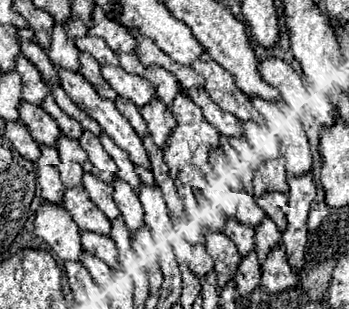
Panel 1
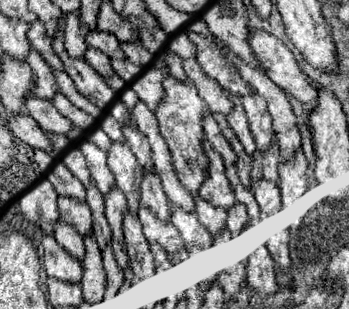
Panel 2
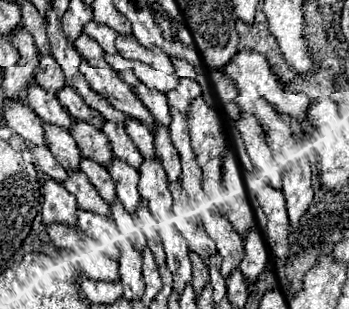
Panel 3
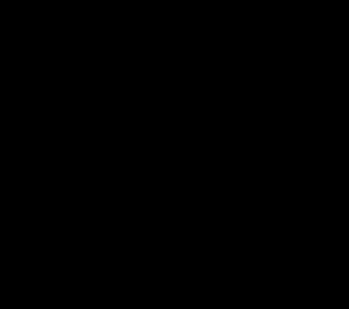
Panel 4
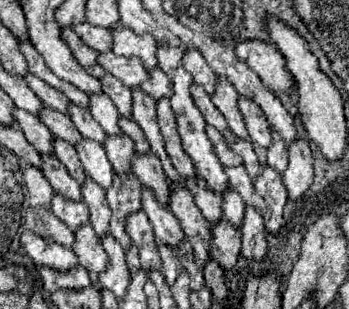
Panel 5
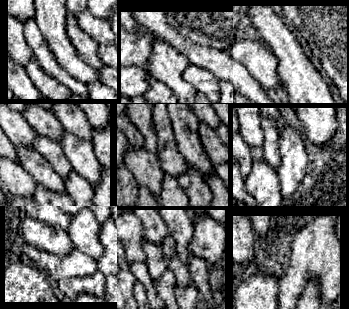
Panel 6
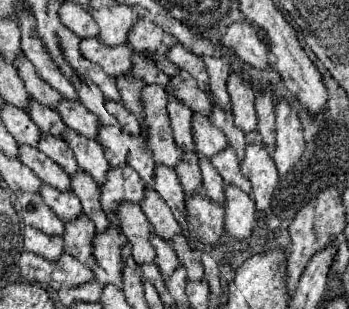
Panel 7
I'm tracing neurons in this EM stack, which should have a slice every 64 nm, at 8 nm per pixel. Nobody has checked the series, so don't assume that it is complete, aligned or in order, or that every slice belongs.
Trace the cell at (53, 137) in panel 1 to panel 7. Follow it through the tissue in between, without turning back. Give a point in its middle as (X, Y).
(6, 80)

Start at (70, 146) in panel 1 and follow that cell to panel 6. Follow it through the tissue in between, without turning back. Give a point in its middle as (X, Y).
(46, 123)

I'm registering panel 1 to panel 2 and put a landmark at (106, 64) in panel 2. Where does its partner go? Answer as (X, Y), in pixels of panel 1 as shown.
(92, 68)

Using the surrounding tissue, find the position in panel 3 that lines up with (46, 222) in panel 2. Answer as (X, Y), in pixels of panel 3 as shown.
(73, 240)

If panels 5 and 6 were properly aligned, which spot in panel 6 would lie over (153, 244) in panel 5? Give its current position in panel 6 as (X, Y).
(145, 247)

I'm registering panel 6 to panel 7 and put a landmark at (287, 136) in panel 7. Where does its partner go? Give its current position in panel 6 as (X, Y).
(289, 147)

